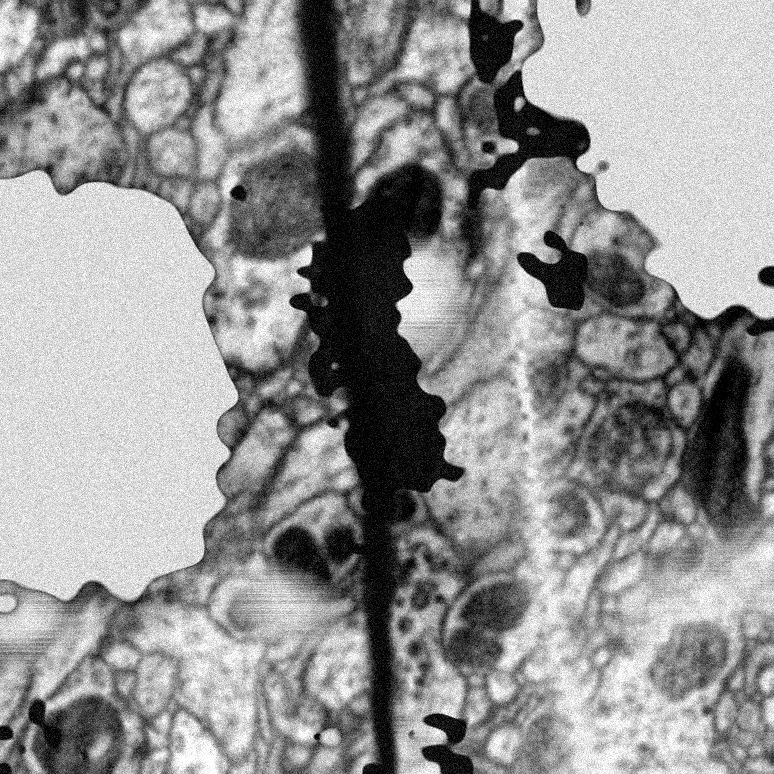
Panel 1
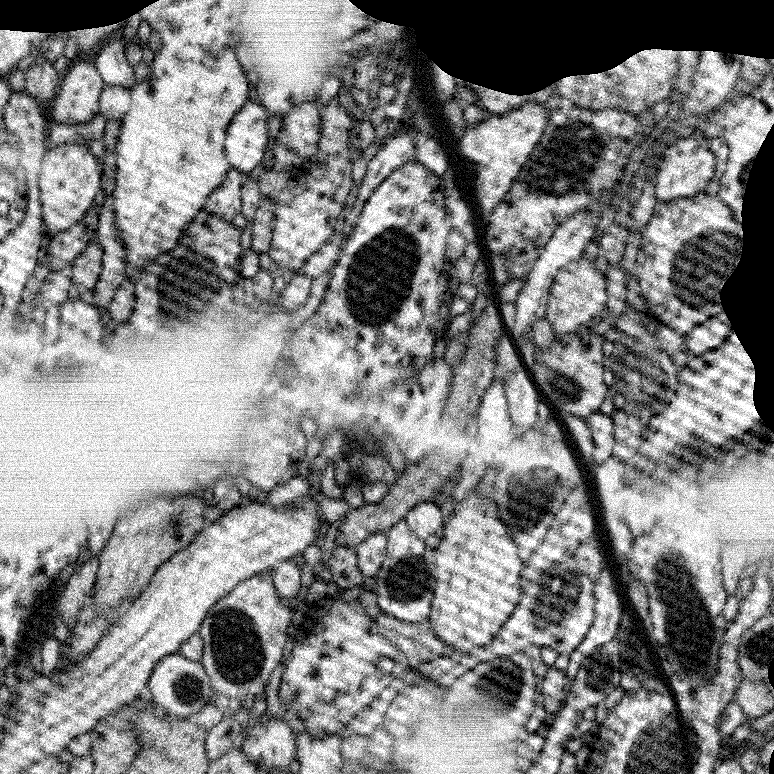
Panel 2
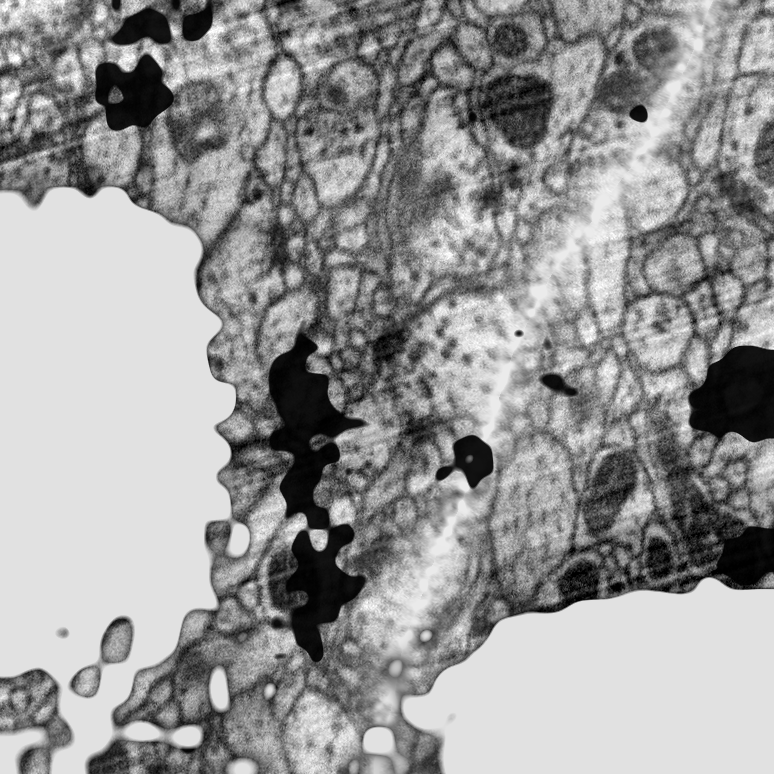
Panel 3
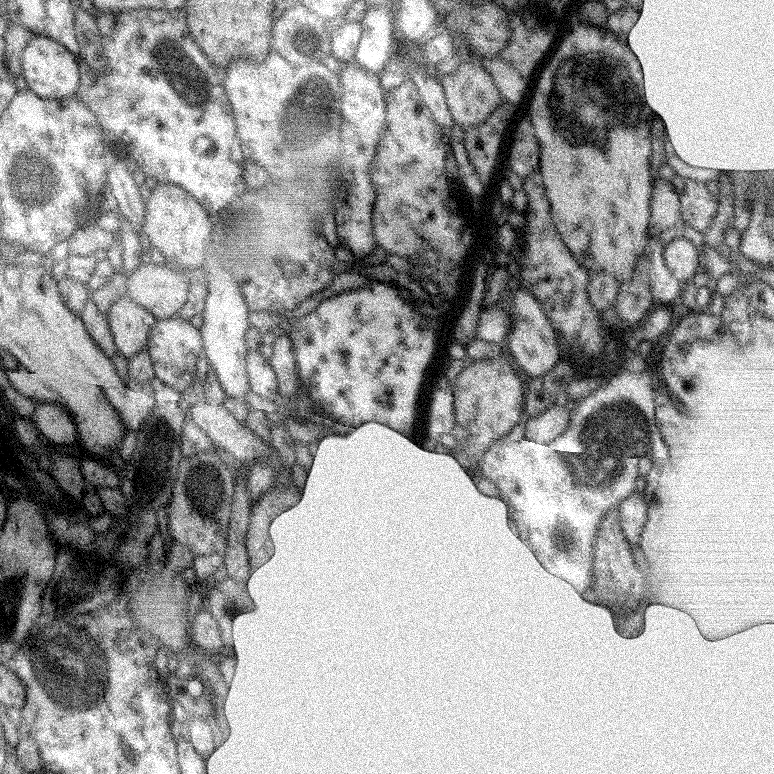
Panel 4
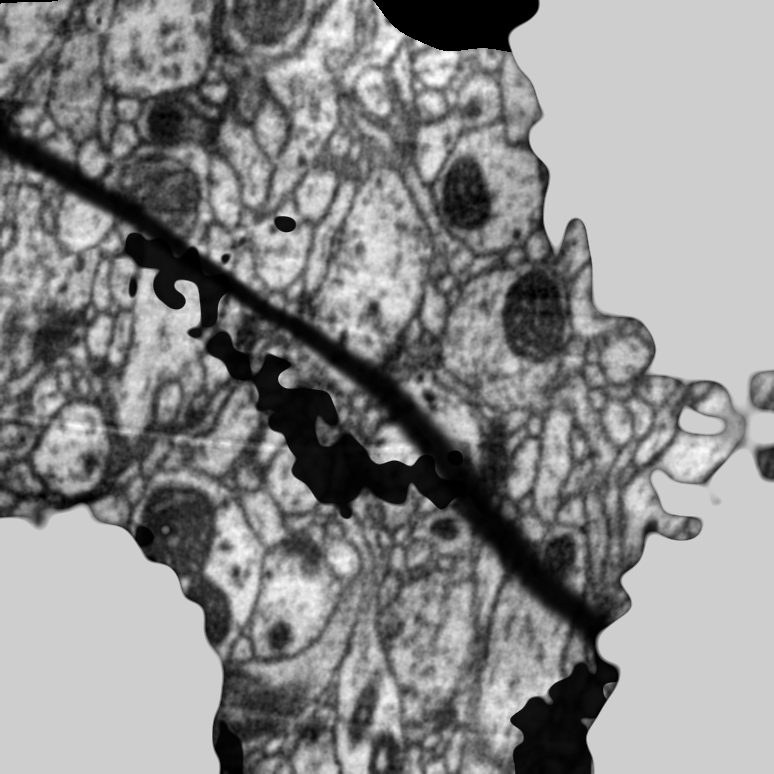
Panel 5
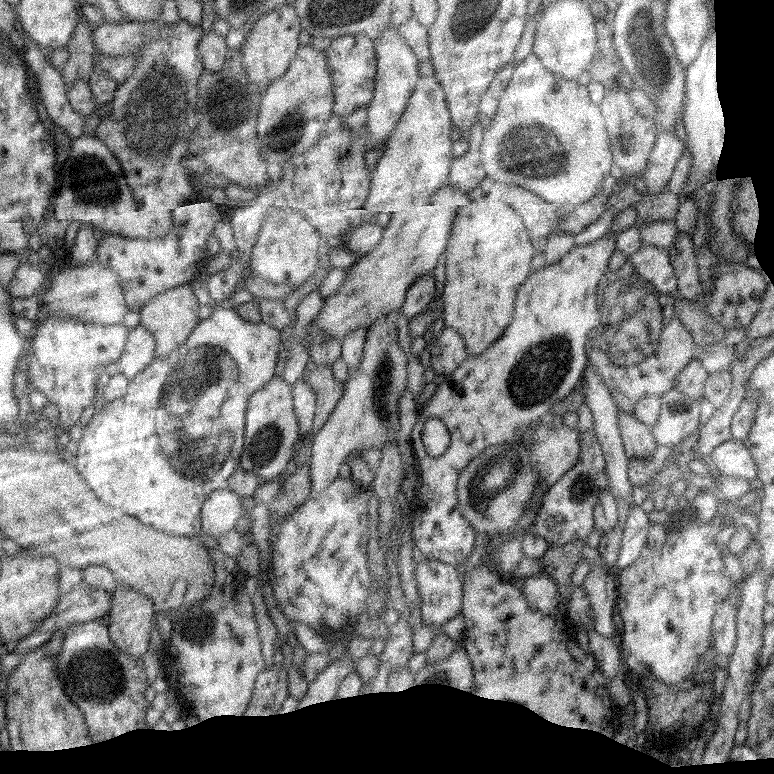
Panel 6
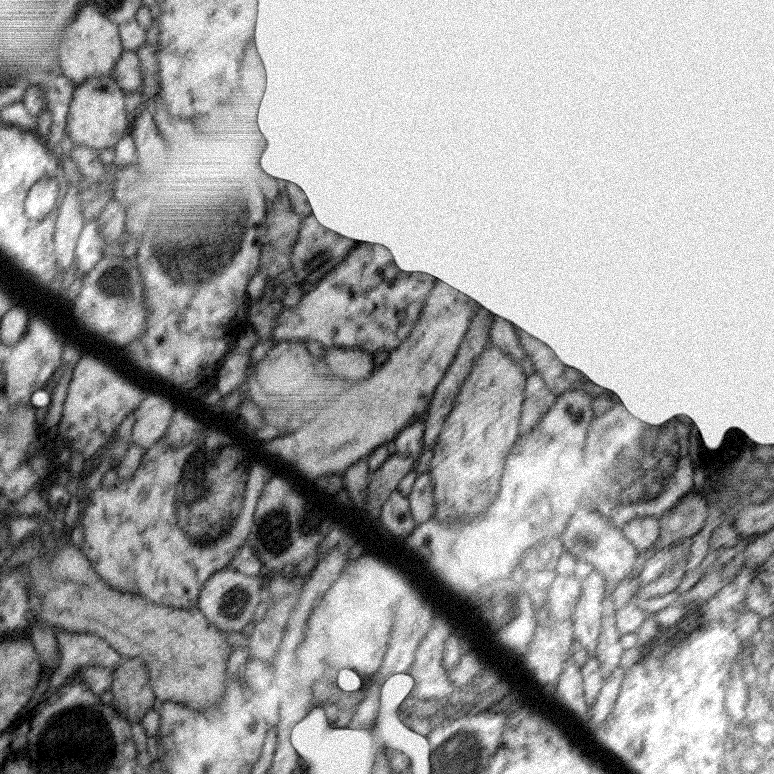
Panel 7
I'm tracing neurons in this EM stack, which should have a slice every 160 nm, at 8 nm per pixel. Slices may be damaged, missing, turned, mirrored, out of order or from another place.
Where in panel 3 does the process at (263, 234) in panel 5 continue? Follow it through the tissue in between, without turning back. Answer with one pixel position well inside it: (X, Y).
(337, 148)

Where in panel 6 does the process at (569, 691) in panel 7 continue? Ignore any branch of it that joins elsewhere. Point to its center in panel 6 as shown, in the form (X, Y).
(601, 590)

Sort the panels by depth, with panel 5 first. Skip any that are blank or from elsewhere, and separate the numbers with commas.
5, 4, 3, 2, 1, 7, 6

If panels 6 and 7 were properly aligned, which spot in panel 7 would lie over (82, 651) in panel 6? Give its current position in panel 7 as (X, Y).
(73, 717)

